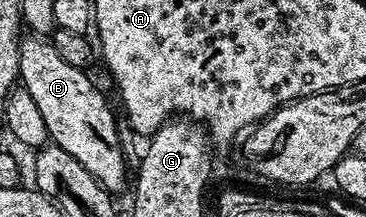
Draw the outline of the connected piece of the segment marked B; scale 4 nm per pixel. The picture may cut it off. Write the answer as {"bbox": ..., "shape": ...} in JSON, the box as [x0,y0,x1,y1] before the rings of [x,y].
{"bbox":[19,37,129,193],"shape":[[[27,37],[22,40],[19,44],[19,83],[21,84],[22,90],[29,93],[29,97],[33,97],[33,101],[37,104],[37,109],[41,113],[41,118],[45,120],[45,125],[47,126],[47,134],[49,136],[50,142],[56,147],[65,149],[65,153],[70,153],[72,157],[77,157],[77,161],[81,161],[81,165],[85,165],[85,169],[89,169],[89,173],[93,173],[93,177],[98,183],[105,188],[105,190],[118,193],[123,186],[128,186],[129,175],[127,179],[127,159],[123,156],[123,143],[119,140],[119,127],[115,124],[115,115],[111,112],[111,107],[107,104],[107,99],[105,96],[99,92],[99,87],[94,83],[93,80],[87,76],[88,72],[82,67],[74,67],[69,65],[64,59],[58,55],[57,49],[54,45],[43,37]]]}

